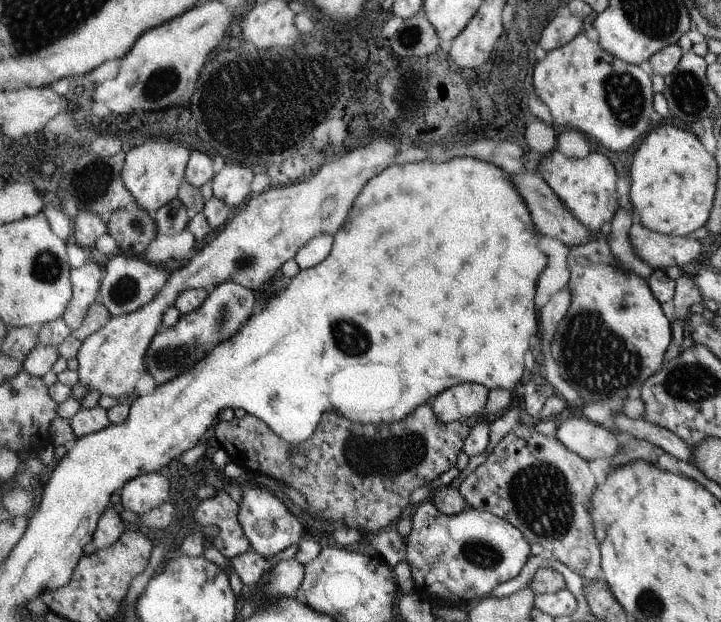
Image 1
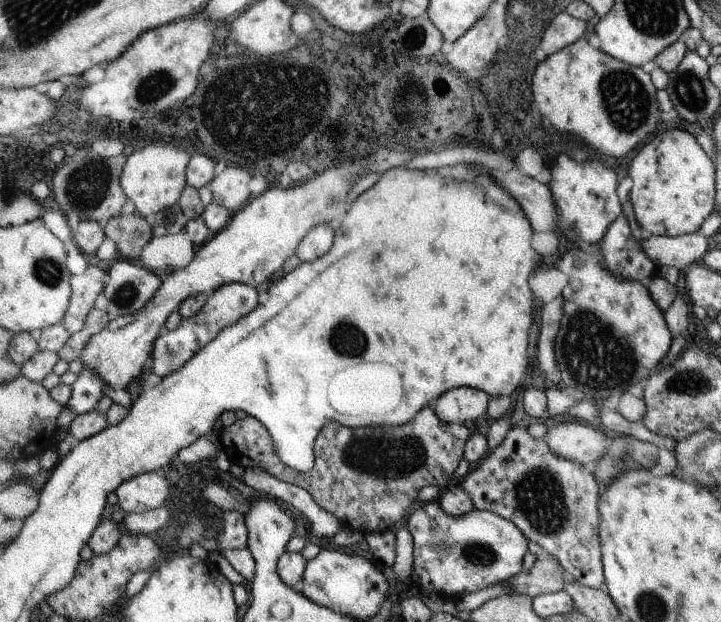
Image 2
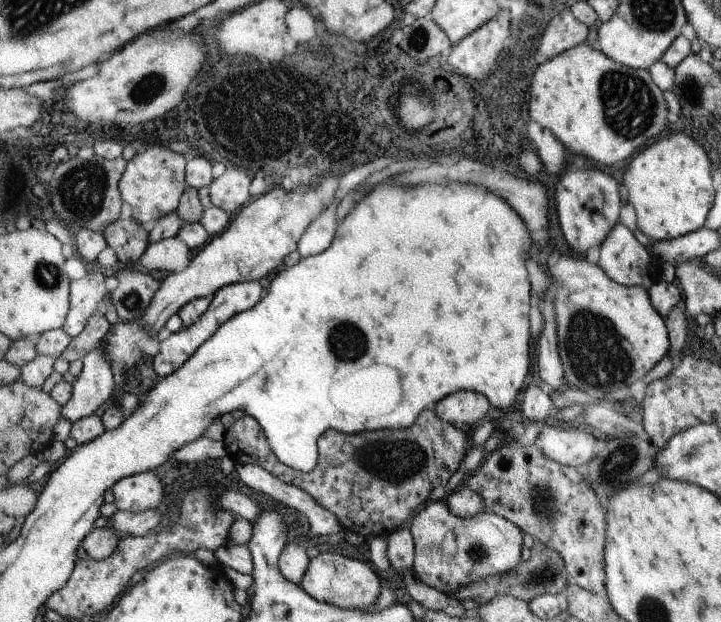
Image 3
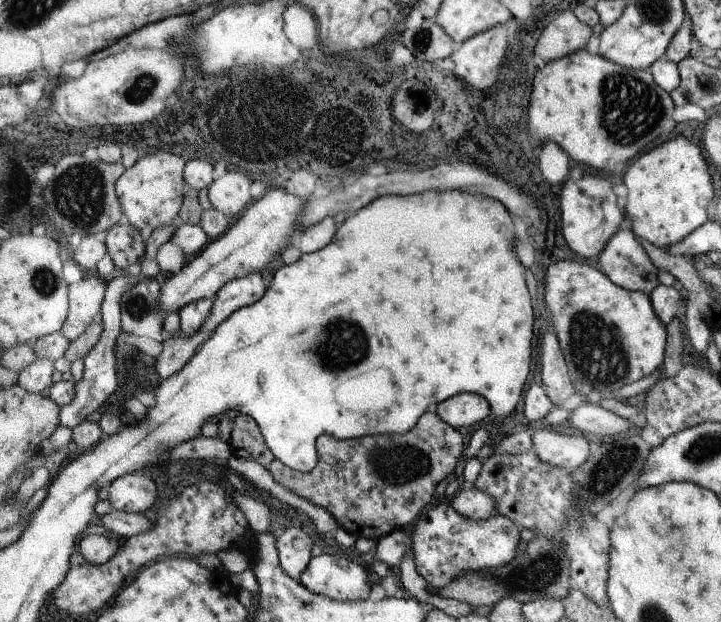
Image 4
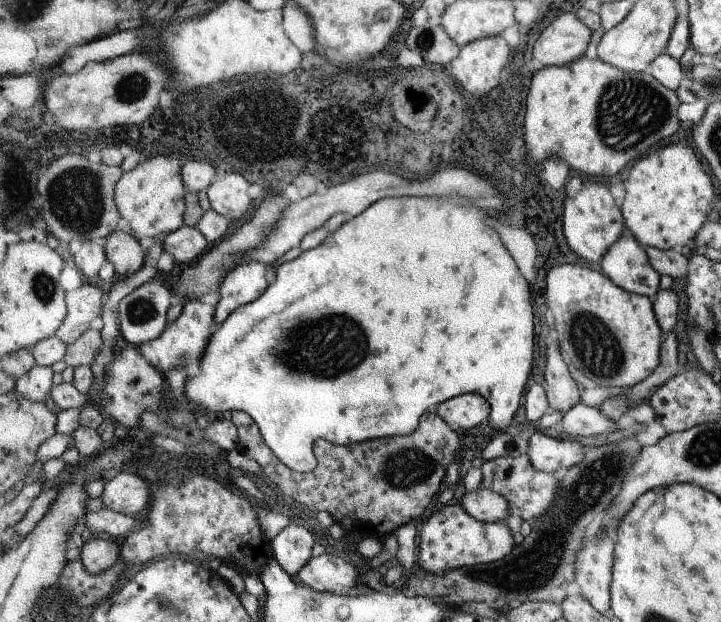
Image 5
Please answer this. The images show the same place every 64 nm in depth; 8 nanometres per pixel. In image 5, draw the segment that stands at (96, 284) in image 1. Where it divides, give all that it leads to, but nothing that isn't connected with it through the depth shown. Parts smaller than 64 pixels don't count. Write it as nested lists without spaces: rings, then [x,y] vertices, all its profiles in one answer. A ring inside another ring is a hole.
[[[85,279],[80,288],[67,293],[68,318],[57,335],[69,345],[78,342],[92,328],[94,320],[103,316],[107,299],[102,288]]]

